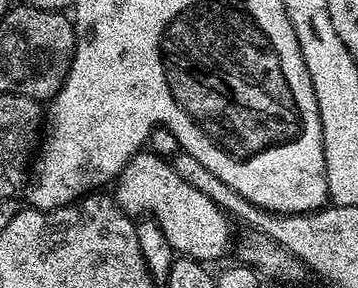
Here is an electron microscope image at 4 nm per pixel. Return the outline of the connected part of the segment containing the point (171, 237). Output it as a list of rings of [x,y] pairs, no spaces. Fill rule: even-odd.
[[[139,153],[131,157],[126,168],[118,174],[114,189],[112,195],[118,206],[131,217],[149,217],[158,222],[160,229],[164,229],[164,237],[179,256],[207,261],[220,258],[229,247],[231,250],[231,220],[226,212],[204,197],[200,189],[192,189],[163,156]]]

